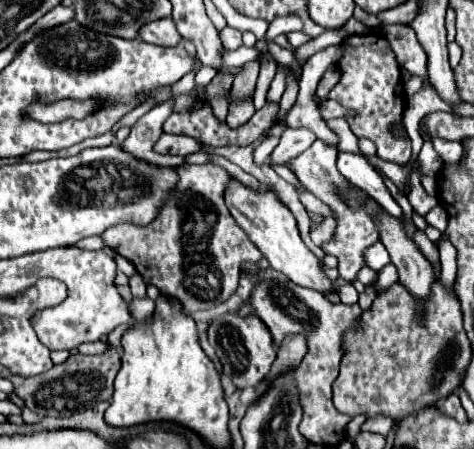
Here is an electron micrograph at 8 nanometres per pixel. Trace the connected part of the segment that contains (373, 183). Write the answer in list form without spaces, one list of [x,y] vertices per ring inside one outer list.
[[[339,152],[337,168],[351,184],[355,184],[363,192],[367,192],[381,208],[385,208],[387,214],[391,214],[393,218],[401,218],[403,216],[401,206],[393,200],[393,196],[385,188],[381,176],[375,172],[375,168],[361,154]]]

